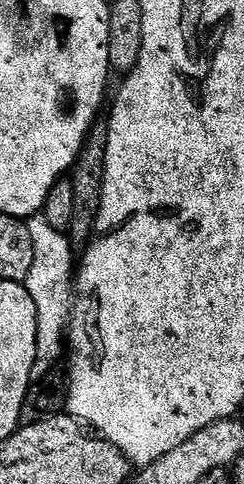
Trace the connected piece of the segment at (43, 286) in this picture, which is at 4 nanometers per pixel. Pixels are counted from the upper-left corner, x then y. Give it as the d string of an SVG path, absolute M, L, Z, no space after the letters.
M38 220L33 221L30 227L34 239L34 258L24 285L28 288L30 299L37 308L38 357L34 364L35 367L42 368L48 360L48 354L54 354L62 348L64 320L71 316L74 300L71 286L74 260L66 246L67 239L59 231L47 227Z

